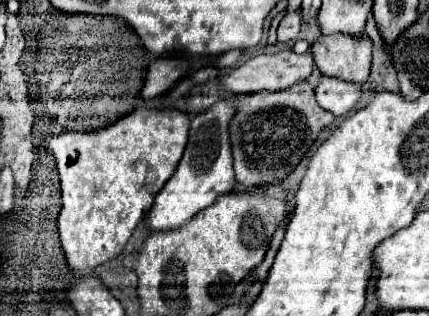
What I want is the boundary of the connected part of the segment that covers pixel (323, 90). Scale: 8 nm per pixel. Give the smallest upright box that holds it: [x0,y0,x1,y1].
[316,77,360,117]

